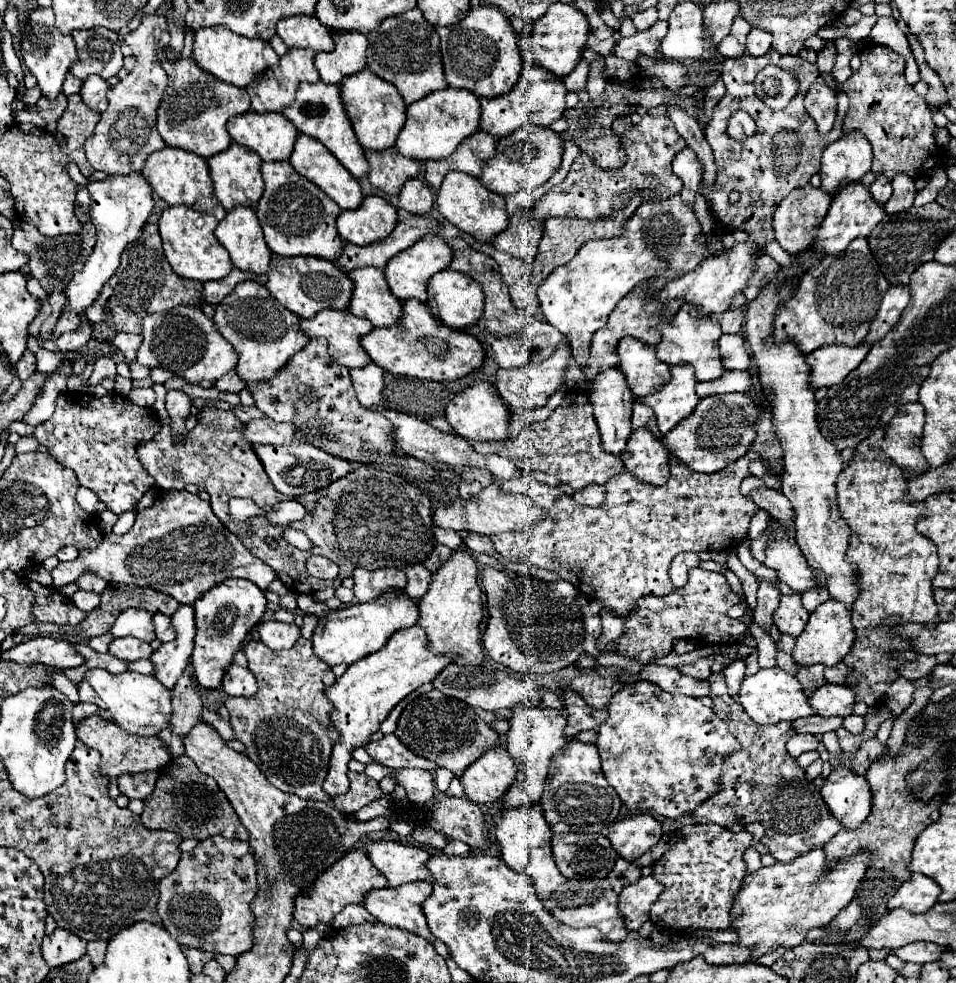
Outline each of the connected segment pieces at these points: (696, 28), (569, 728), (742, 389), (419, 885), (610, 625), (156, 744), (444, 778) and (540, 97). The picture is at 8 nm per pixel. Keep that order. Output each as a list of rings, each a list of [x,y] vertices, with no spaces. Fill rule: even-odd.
[[[684,7],[684,15],[680,19],[680,25],[670,27],[668,17],[668,33],[660,41],[658,49],[666,59],[710,59],[712,49],[702,39],[702,17],[698,15],[698,7]]]
[[[560,681],[560,689],[564,691],[564,709],[566,709],[566,719],[568,725],[564,729],[566,737],[576,735],[578,731],[586,731],[586,729],[596,729],[600,723],[606,721],[608,713],[606,711],[594,711],[590,709],[582,697],[578,693],[574,693],[566,681]]]
[[[724,371],[722,377],[696,385],[696,393],[700,397],[716,395],[716,393],[748,393],[752,387],[752,375],[748,371]]]
[[[426,881],[406,883],[396,889],[390,887],[376,889],[366,895],[364,907],[380,923],[420,935],[434,945],[436,937],[430,933],[426,925],[426,915],[422,913],[422,901],[426,901],[430,893],[432,893],[432,885]]]
[[[604,609],[600,611],[600,617],[602,633],[598,638],[597,648],[599,651],[604,651],[610,641],[614,641],[614,639],[620,637],[620,633],[622,633],[622,629],[624,629],[624,621],[618,619],[618,617],[614,617],[614,615],[610,615],[610,613],[604,611]]]
[[[92,715],[92,717],[84,719],[80,729],[76,731],[76,735],[78,735],[78,739],[82,743],[86,743],[88,747],[96,749],[102,755],[100,771],[106,777],[118,777],[122,773],[154,771],[154,769],[160,769],[162,765],[166,765],[166,761],[170,761],[170,753],[166,753],[166,745],[162,745],[162,741],[158,741],[158,737],[134,737],[134,735],[128,735],[114,721],[102,719],[98,715]]]
[[[438,767],[438,769],[436,769],[434,777],[436,777],[436,787],[438,787],[438,791],[440,791],[440,793],[446,793],[446,791],[448,791],[450,781],[454,779],[454,775],[452,775],[448,769],[442,769],[442,767]]]
[[[532,65],[528,71],[524,71],[520,83],[506,95],[500,97],[484,97],[480,99],[480,109],[482,109],[482,117],[480,117],[480,129],[494,135],[494,137],[506,137],[508,133],[516,131],[518,127],[526,125],[526,123],[534,123],[534,125],[542,125],[548,127],[552,125],[556,119],[562,117],[566,103],[566,87],[562,83],[562,79],[554,77],[554,73]]]

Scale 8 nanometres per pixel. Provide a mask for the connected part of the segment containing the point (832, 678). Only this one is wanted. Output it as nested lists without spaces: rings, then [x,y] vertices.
[[[834,665],[834,669],[830,669],[830,667],[826,667],[824,669],[824,679],[828,681],[828,683],[838,683],[838,685],[844,685],[844,681],[846,681],[846,675],[848,675],[848,667],[846,665]]]

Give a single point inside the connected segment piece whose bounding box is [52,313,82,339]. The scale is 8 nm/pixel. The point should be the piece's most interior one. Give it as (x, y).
(67, 323)

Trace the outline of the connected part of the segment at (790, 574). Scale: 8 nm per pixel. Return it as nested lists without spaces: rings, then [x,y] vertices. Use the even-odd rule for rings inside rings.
[[[774,521],[774,535],[776,541],[772,541],[766,547],[766,567],[778,571],[778,579],[792,587],[796,593],[804,593],[806,589],[816,587],[816,581],[812,577],[810,565],[806,563],[806,557],[802,555],[800,547],[794,541],[788,541],[782,523]]]

